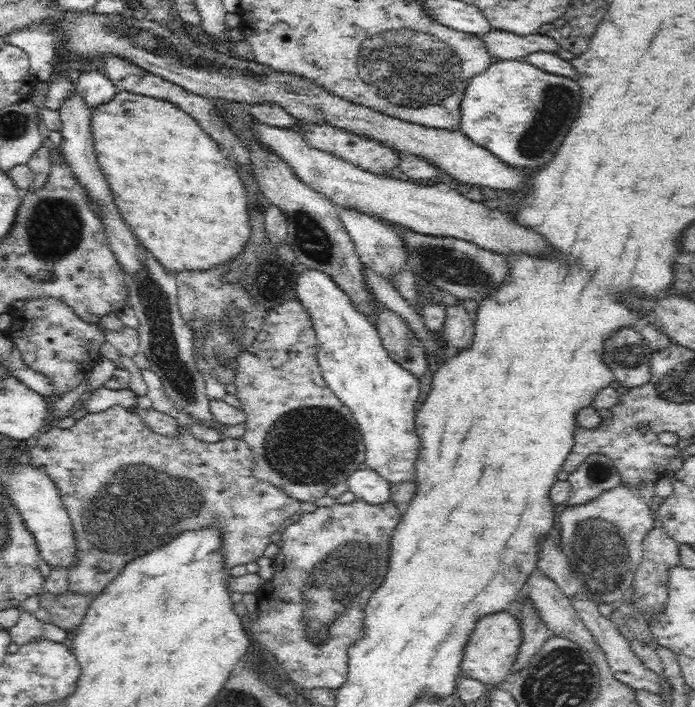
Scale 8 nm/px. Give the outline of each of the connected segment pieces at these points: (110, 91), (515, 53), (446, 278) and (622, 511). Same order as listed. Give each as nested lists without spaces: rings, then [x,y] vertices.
[[[98,70],[83,73],[75,84],[75,89],[93,113],[108,104],[117,94],[114,82],[106,73],[102,74]]]
[[[492,29],[479,37],[484,41],[490,56],[495,56],[500,61],[525,60],[532,52],[554,53],[560,50],[560,46],[548,34],[534,33],[518,36],[512,32]]]
[[[391,224],[391,227],[402,235],[408,254],[406,265],[413,271],[421,286],[448,290],[459,300],[478,298],[482,301],[509,277],[508,261],[500,253],[480,248],[461,238],[418,234],[408,227],[396,224]]]
[[[646,481],[642,483],[639,487],[632,487],[632,485],[628,485],[626,483],[622,483],[620,486],[613,488],[612,490],[607,490],[606,492],[602,492],[598,498],[594,500],[586,502],[586,504],[581,504],[578,506],[567,506],[565,510],[560,514],[560,534],[561,534],[561,543],[560,548],[566,553],[570,567],[574,572],[577,580],[580,580],[580,583],[583,585],[585,589],[585,594],[587,598],[590,598],[596,604],[604,604],[604,603],[614,603],[618,604],[629,594],[630,589],[634,584],[634,576],[636,574],[636,570],[638,566],[642,562],[642,542],[644,537],[654,526],[657,524],[656,519],[652,515],[652,510],[655,507],[655,504],[652,502],[652,498],[655,497],[654,488],[656,488],[656,481]]]

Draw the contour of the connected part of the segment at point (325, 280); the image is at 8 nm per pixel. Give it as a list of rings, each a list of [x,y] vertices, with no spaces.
[[[306,269],[299,274],[295,291],[297,299],[311,316],[312,329],[318,341],[317,360],[324,380],[331,391],[352,411],[362,433],[365,444],[364,464],[376,471],[388,484],[414,481],[415,462],[421,447],[415,427],[418,394],[420,394],[419,378],[393,361],[382,344],[377,326],[368,319],[369,316],[352,305],[350,296],[346,295],[326,272]]]

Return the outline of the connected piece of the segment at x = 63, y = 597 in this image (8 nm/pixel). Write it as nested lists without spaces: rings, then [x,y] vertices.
[[[64,592],[60,596],[52,594],[40,595],[40,607],[44,607],[50,615],[51,624],[70,632],[76,632],[84,621],[90,604],[93,602],[95,594],[75,594],[74,592]]]

